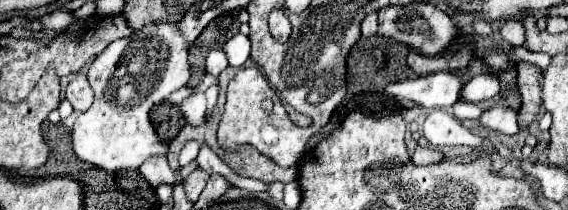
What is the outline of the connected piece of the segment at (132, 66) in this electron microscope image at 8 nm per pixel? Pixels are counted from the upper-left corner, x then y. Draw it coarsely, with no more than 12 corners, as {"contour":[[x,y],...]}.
{"contour":[[173,23],[113,41],[75,155],[105,171],[167,155],[149,111],[191,67]]}

